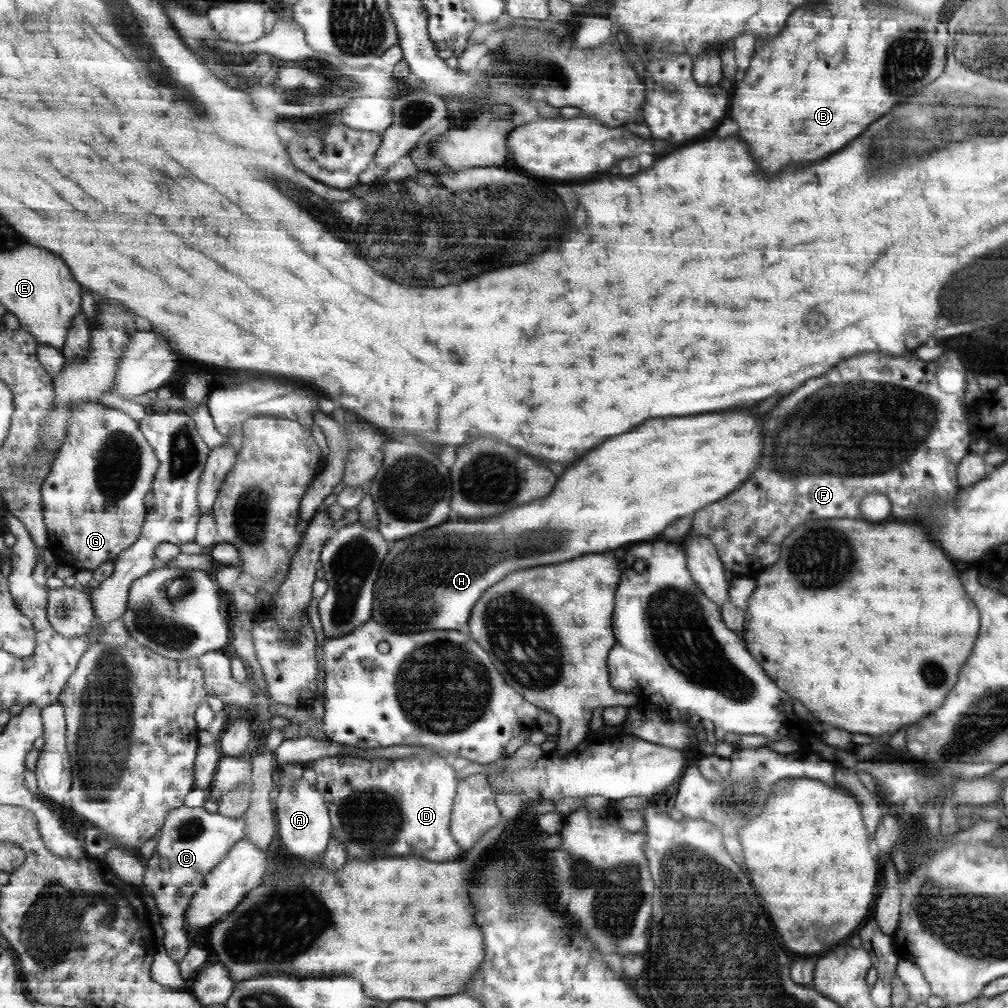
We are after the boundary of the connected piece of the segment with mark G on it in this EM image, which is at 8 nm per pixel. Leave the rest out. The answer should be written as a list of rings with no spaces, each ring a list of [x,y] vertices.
[[[80,402],[70,418],[70,426],[66,432],[62,448],[54,458],[51,465],[51,472],[46,481],[42,484],[43,506],[45,510],[44,518],[48,530],[50,531],[50,548],[49,550],[55,556],[57,562],[63,566],[70,566],[74,570],[94,571],[104,562],[116,562],[119,555],[133,546],[142,536],[142,530],[147,519],[147,494],[154,490],[154,482],[158,476],[160,467],[160,458],[155,452],[154,446],[148,441],[142,431],[141,421],[131,418],[124,410],[107,406],[101,402]]]

